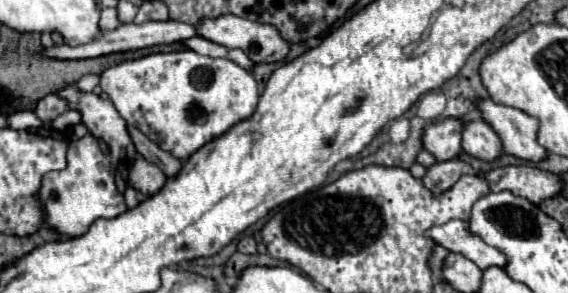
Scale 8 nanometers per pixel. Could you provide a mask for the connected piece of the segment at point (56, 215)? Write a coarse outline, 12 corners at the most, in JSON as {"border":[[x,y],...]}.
{"border":[[96,136],[70,140],[36,194],[44,222],[76,238],[128,210]]}

